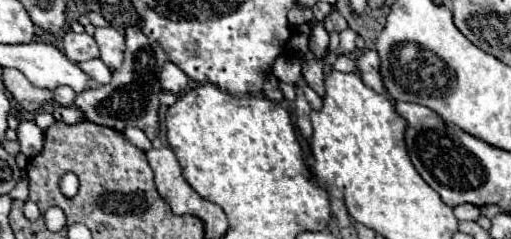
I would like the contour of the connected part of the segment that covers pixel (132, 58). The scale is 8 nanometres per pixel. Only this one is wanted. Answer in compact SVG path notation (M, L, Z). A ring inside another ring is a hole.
M135 20L133 24L125 26L125 60L121 64L121 68L117 68L113 72L113 78L107 86L101 86L99 90L83 90L77 94L75 98L75 106L83 112L83 118L93 122L93 124L101 124L101 126L109 126L117 132L123 132L129 126L141 128L149 140L157 138L157 110L159 110L159 72L163 68L163 64L167 62L167 54L163 52L163 48L153 42L143 30L141 30L141 20Z

